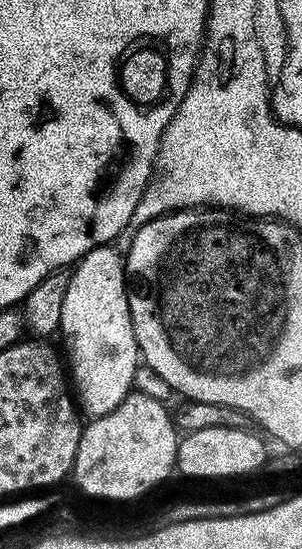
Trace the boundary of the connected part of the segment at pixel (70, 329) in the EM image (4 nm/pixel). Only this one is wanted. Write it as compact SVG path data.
M112 245L95 247L83 256L71 272L70 286L62 303L59 334L64 339L63 350L72 389L81 412L91 418L108 415L125 399L133 388L136 369L140 367L137 338L129 317L126 261L114 248Z

